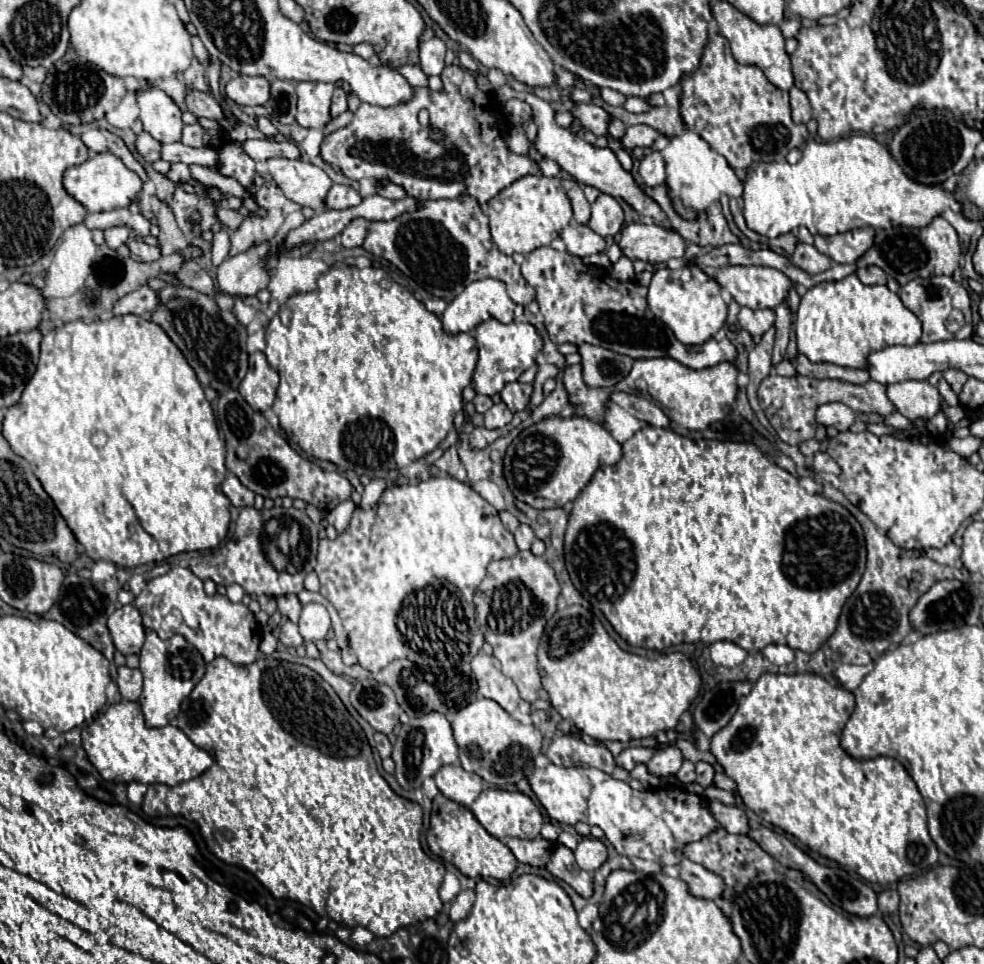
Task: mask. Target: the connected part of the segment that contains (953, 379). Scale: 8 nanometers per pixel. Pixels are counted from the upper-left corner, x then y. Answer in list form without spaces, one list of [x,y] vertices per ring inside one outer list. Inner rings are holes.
[[[945,370],[945,372],[943,372],[943,378],[951,384],[951,388],[953,388],[955,392],[959,392],[959,390],[963,388],[963,384],[967,382],[965,372],[961,372],[961,370]]]

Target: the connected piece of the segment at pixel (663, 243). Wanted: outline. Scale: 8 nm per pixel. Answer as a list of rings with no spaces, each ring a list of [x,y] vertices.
[[[633,222],[621,230],[619,246],[631,260],[657,264],[669,258],[685,258],[687,242],[671,228]]]

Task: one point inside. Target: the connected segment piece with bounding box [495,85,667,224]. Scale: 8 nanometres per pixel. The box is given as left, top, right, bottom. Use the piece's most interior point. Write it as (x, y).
(598, 167)

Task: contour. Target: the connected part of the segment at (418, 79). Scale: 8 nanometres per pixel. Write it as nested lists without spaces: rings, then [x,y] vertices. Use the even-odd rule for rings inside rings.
[[[401,64],[395,70],[401,72],[411,86],[427,86],[427,76],[425,76],[425,72],[421,72],[419,66],[415,66],[415,64]]]

